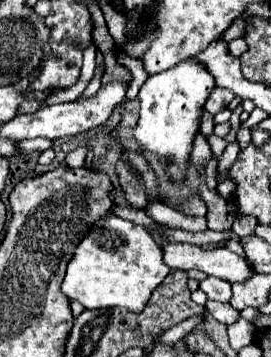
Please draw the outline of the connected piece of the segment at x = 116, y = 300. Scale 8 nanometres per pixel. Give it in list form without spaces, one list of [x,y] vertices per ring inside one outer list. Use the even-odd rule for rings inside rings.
[[[107,217],[103,225],[95,225],[91,233],[75,249],[75,257],[67,265],[63,279],[63,293],[79,301],[85,309],[125,307],[129,311],[143,311],[153,289],[171,273],[163,261],[163,251],[153,241],[153,235],[131,221],[121,217]]]

